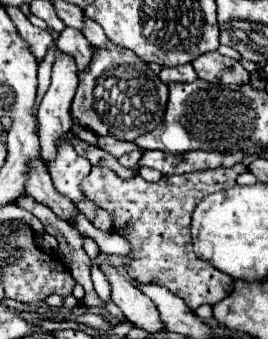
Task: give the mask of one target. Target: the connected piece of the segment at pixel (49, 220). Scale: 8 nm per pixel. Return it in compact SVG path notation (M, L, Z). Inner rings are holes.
M24 195L24 197L18 197L18 207L30 211L32 215L36 215L40 219L40 223L48 229L50 235L54 235L58 239L58 245L60 245L60 255L64 257L64 263L66 267L70 269L72 277L76 283L80 283L86 291L84 295L84 305L88 307L106 307L110 315L114 315L116 319L124 321L124 315L122 311L118 311L118 307L112 303L112 301L102 301L98 297L98 293L94 291L92 287L92 279L90 279L90 259L88 255L84 253L82 249L82 235L68 223L68 221L62 221L60 217L54 215L54 211L38 201L34 201L32 197Z

